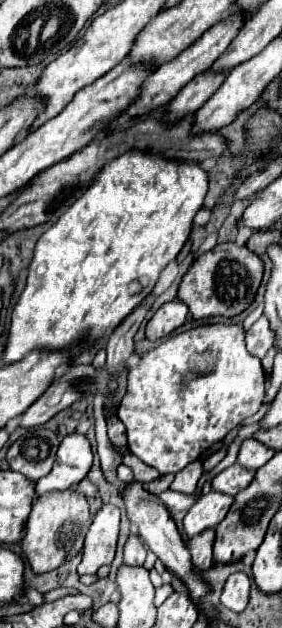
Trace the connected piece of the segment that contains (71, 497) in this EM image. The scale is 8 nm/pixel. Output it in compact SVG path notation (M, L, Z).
M53 491L49 495L39 495L37 503L33 503L33 511L27 521L27 533L21 541L21 547L27 555L27 561L35 573L53 571L59 567L67 557L71 557L71 551L79 553L83 547L83 539L87 535L87 529L91 525L91 513L89 503L83 493L79 491Z

